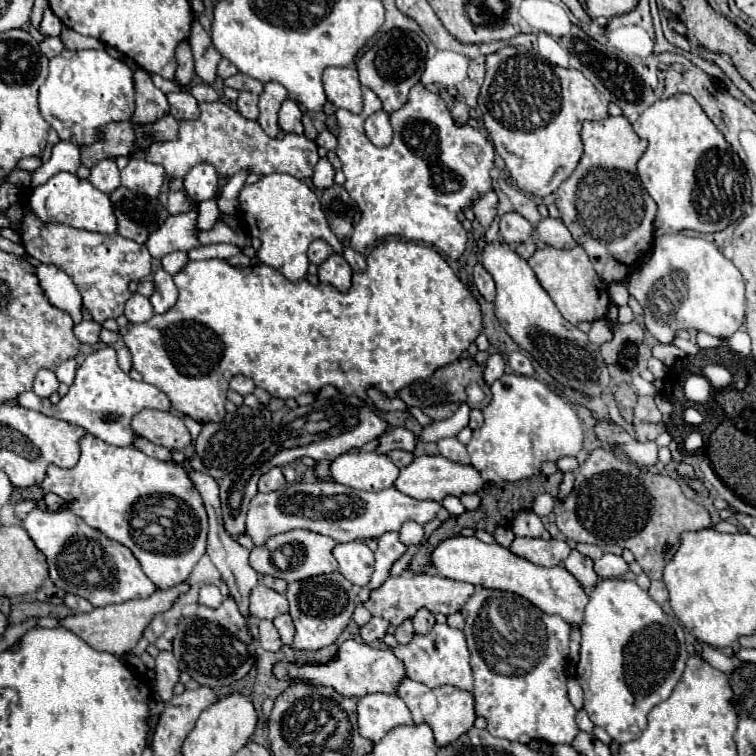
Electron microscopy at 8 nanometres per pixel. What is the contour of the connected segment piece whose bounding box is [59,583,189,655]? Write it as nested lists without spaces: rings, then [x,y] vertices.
[[[181,583],[181,585],[173,587],[173,589],[165,589],[165,591],[159,589],[159,591],[155,591],[147,599],[135,599],[135,601],[121,603],[121,605],[97,607],[91,613],[65,617],[65,619],[59,621],[59,625],[69,629],[69,631],[73,631],[77,637],[81,637],[85,643],[89,643],[97,651],[107,651],[111,655],[125,655],[125,653],[129,653],[137,645],[137,641],[143,635],[143,629],[149,625],[151,617],[161,613],[161,611],[167,611],[173,605],[173,601],[177,599],[177,595],[185,593],[187,589],[189,587],[185,583]]]

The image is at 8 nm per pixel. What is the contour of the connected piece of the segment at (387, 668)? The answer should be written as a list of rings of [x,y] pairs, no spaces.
[[[347,639],[339,645],[337,655],[329,663],[289,663],[279,661],[273,665],[273,677],[283,681],[309,681],[313,685],[325,685],[333,687],[339,695],[345,697],[363,697],[365,693],[395,693],[397,683],[405,677],[403,663],[393,655],[391,649],[379,649],[371,647],[367,643],[359,643],[353,639]]]

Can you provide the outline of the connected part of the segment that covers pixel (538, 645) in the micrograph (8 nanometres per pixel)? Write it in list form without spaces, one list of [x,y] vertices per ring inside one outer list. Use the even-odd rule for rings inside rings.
[[[477,587],[463,607],[465,617],[465,637],[471,653],[471,669],[475,677],[475,713],[477,717],[487,719],[487,731],[493,737],[503,737],[509,741],[529,743],[529,741],[547,741],[547,743],[571,743],[579,733],[575,723],[575,707],[567,697],[567,657],[569,657],[569,623],[559,615],[547,615],[537,609],[527,599],[499,589]]]

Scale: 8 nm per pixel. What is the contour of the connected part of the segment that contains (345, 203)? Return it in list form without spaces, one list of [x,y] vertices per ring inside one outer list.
[[[333,185],[333,187],[325,189],[321,195],[321,205],[327,215],[331,231],[341,241],[349,239],[353,233],[353,227],[357,225],[357,221],[361,217],[361,211],[359,211],[357,203],[349,197],[345,187]]]

